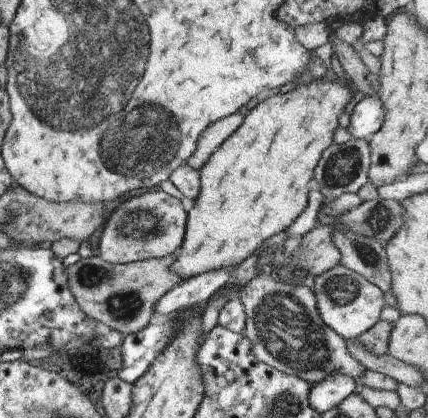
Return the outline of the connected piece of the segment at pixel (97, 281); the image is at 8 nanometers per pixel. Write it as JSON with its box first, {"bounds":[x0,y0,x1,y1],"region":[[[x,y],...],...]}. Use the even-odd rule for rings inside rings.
{"bounds":[66,248,181,337],"region":[[[180,248],[162,258],[148,258],[124,264],[104,262],[98,256],[81,258],[66,267],[68,288],[76,306],[86,316],[106,324],[124,337],[127,334],[136,334],[149,325],[148,320],[154,314],[154,304],[181,281],[176,272],[170,272],[170,267],[178,258],[178,252]]]}

